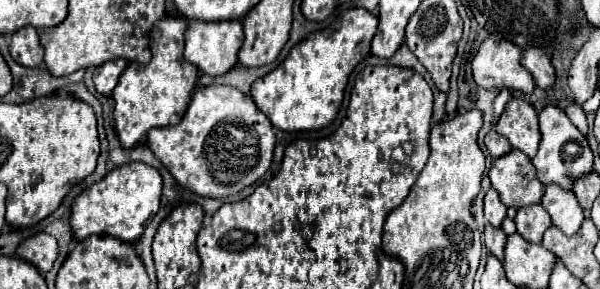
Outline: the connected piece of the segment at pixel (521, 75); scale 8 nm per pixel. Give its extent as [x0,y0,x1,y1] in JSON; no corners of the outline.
[472,35,536,93]

